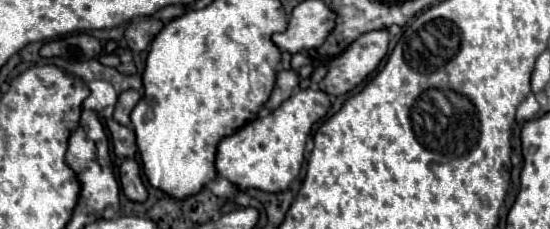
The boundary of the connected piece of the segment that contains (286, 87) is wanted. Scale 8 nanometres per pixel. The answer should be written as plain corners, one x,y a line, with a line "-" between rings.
281,70
281,72
277,74
273,94
271,94
271,98
267,100
265,108
275,110
281,102
285,102
285,100
293,94
293,90
295,90
297,84
299,84
299,78
297,78
297,74
295,74
293,70

